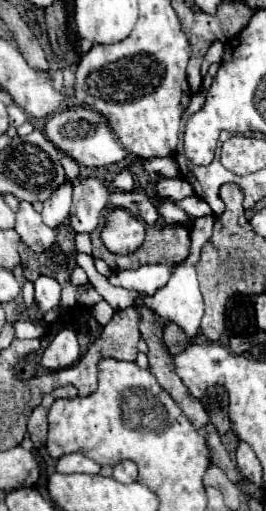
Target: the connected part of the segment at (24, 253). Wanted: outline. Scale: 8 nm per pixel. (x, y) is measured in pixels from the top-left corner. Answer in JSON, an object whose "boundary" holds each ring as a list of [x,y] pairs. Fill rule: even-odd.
{"boundary":[[[62,223],[56,229],[56,241],[54,247],[44,251],[44,253],[32,253],[24,243],[20,243],[20,257],[22,257],[22,269],[26,279],[28,273],[36,273],[32,277],[38,279],[38,275],[48,275],[54,277],[60,285],[70,281],[70,273],[76,267],[76,245],[74,245],[74,229],[68,223]]]}

